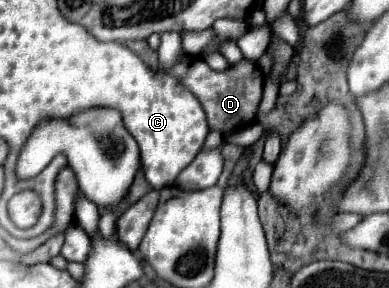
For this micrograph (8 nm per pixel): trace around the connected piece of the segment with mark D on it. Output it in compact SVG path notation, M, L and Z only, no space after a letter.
M186 56L180 64L176 64L172 70L168 70L168 74L176 76L200 100L200 104L208 116L208 126L212 130L228 132L234 128L242 128L256 118L258 104L262 100L264 76L254 62L242 60L224 72L214 72L202 58Z

